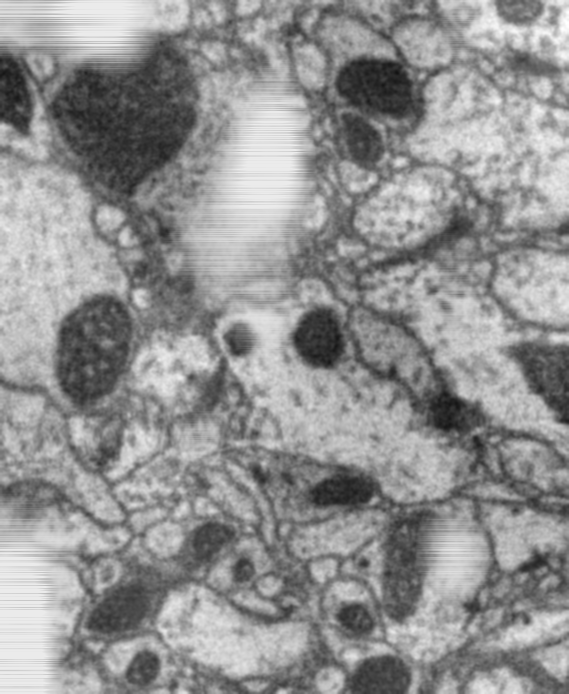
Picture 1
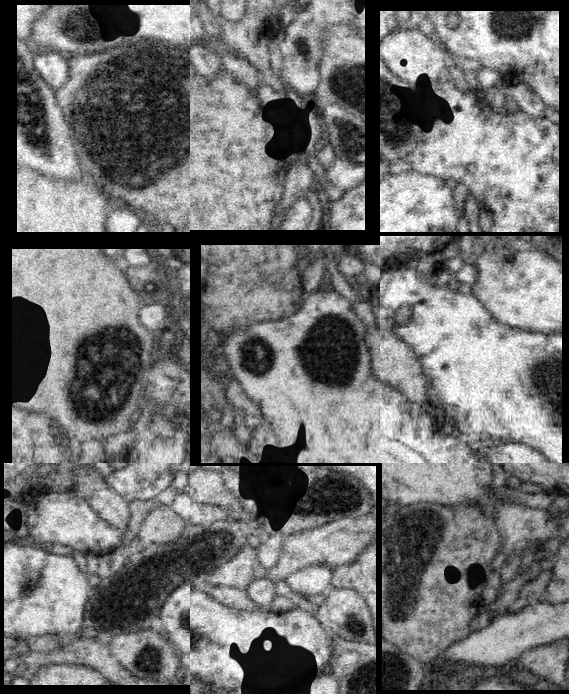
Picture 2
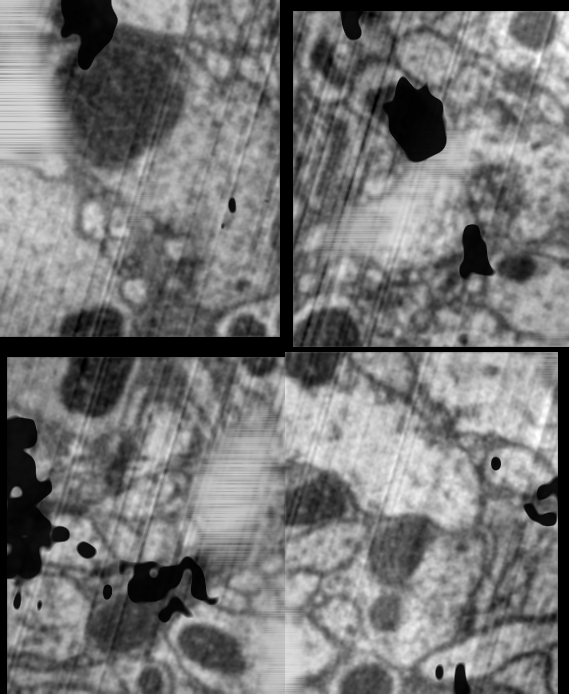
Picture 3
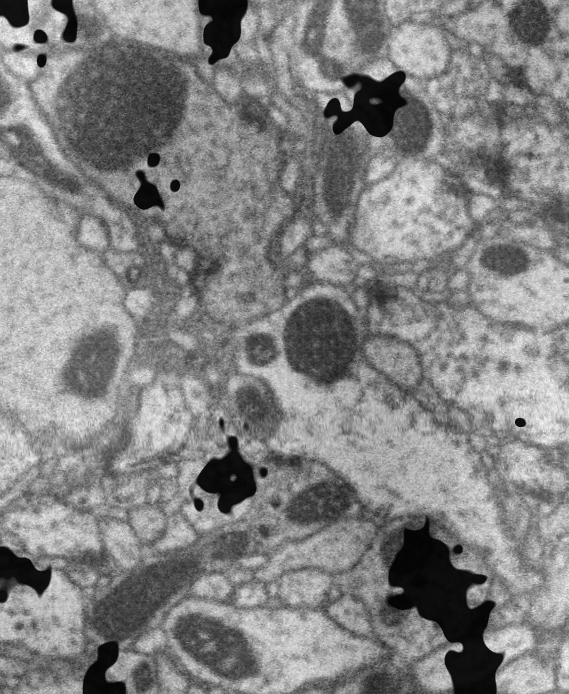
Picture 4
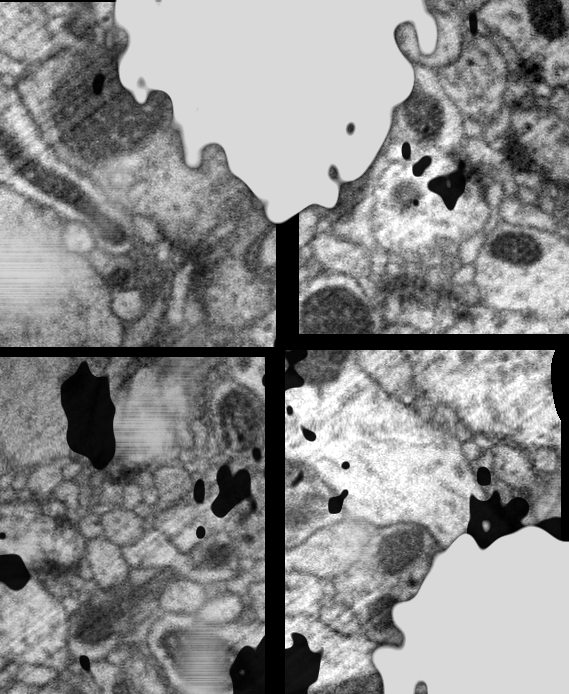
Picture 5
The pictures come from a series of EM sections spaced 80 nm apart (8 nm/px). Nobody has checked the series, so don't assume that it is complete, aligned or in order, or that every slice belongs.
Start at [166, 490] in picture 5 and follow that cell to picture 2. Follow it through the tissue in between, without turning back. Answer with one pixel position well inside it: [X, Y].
[203, 486]

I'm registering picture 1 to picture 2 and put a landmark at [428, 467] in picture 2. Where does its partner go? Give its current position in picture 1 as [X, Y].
[426, 472]

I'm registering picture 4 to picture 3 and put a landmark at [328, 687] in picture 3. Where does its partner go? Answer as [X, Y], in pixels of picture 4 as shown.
[340, 682]

